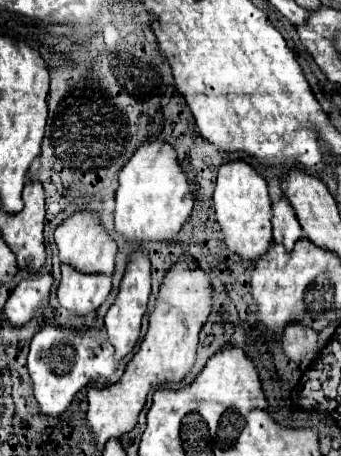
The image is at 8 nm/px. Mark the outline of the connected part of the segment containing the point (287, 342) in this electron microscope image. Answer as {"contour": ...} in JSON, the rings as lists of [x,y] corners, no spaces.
{"contour":[[[292,323],[292,327],[286,327],[280,335],[280,343],[284,347],[284,353],[292,361],[302,361],[306,357],[310,361],[310,353],[314,359],[314,353],[318,353],[316,345],[316,331],[308,331],[308,327],[300,327],[300,323]]]}

